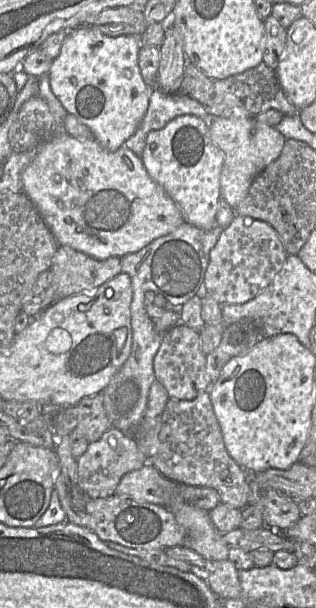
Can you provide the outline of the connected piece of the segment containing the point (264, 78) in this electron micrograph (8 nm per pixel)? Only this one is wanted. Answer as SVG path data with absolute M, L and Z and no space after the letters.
M261 62L241 74L226 79L214 80L213 96L205 105L206 111L212 117L227 117L230 115L256 116L269 109L275 109L284 116L294 116L298 110L286 97L277 78L276 71Z

